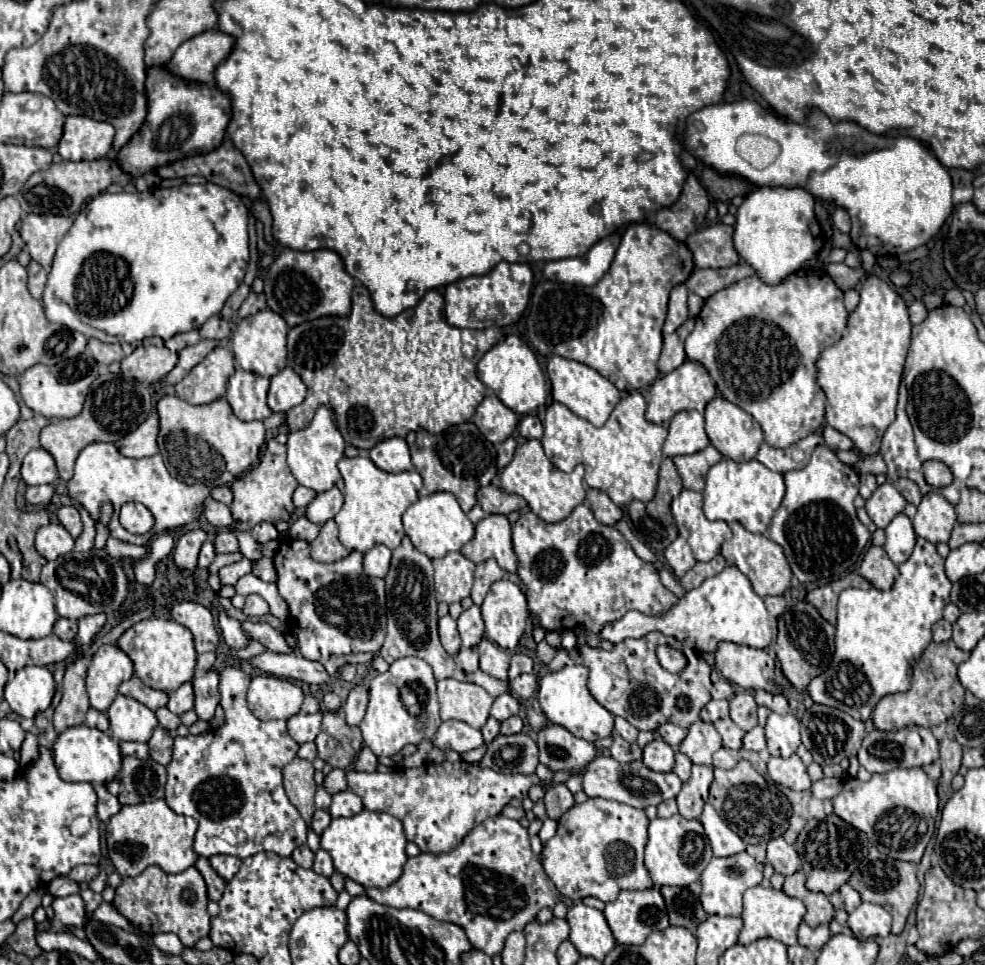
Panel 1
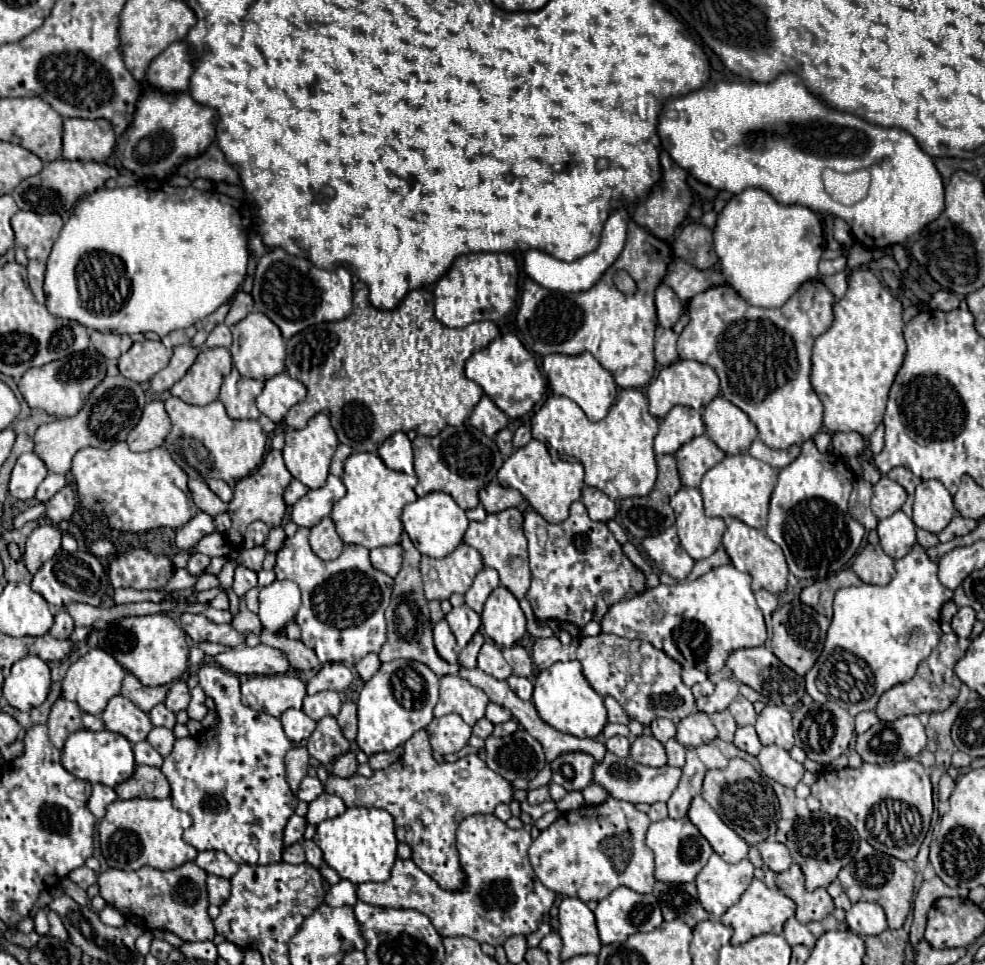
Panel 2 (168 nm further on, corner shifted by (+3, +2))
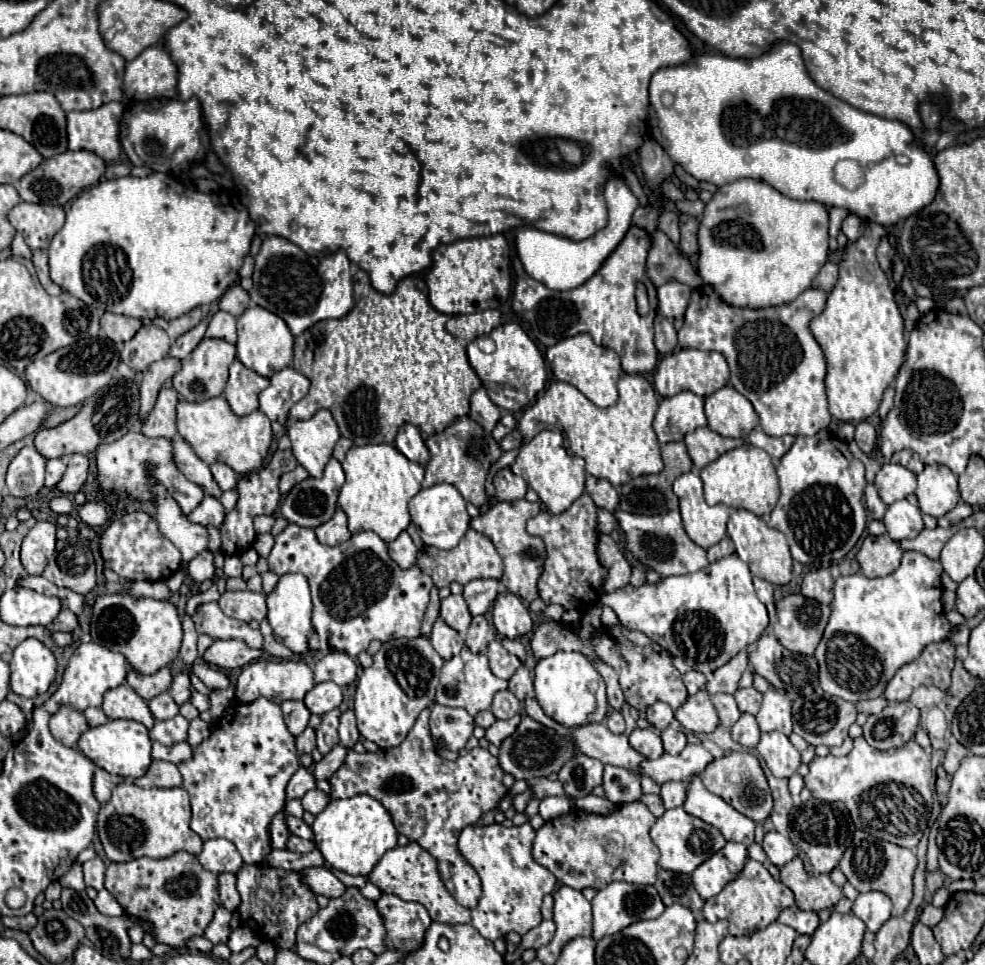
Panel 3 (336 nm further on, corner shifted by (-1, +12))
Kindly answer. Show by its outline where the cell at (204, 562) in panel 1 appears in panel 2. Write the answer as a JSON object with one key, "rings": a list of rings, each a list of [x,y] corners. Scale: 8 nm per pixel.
{"rings":[[[195,553],[195,555],[189,559],[187,571],[189,571],[193,577],[201,577],[207,567],[209,567],[209,557],[203,555],[203,553]]]}

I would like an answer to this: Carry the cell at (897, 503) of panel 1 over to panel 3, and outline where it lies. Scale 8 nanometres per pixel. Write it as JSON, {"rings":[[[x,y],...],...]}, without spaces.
{"rings":[[[885,463],[875,477],[875,487],[885,505],[905,499],[915,491],[915,475],[903,465]]]}

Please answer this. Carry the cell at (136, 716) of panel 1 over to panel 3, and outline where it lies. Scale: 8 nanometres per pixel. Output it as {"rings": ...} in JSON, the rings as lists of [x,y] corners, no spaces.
{"rings":[[[127,685],[109,689],[105,693],[103,711],[109,719],[131,719],[143,723],[147,729],[151,729],[155,723],[149,705]]]}

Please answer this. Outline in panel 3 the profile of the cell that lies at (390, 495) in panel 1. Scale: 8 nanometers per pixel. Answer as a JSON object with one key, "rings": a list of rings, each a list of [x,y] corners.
{"rings":[[[393,445],[351,447],[343,461],[345,485],[339,491],[339,507],[349,517],[349,531],[373,531],[383,541],[393,541],[411,523],[407,503],[421,491],[423,467],[409,461]]]}

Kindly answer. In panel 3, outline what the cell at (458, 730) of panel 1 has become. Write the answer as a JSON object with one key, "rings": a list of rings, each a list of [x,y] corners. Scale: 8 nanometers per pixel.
{"rings":[[[443,705],[431,707],[431,737],[435,745],[445,745],[451,751],[461,751],[473,735],[473,717],[465,709]]]}

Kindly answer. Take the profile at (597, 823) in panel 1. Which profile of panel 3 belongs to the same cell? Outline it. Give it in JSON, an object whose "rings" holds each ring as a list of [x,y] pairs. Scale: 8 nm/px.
{"rings":[[[641,801],[617,805],[607,815],[573,807],[569,813],[547,821],[537,831],[533,841],[533,859],[549,869],[563,885],[579,891],[585,887],[599,891],[613,881],[653,885],[659,869],[659,849],[649,837],[649,827],[653,823],[653,813]]]}

